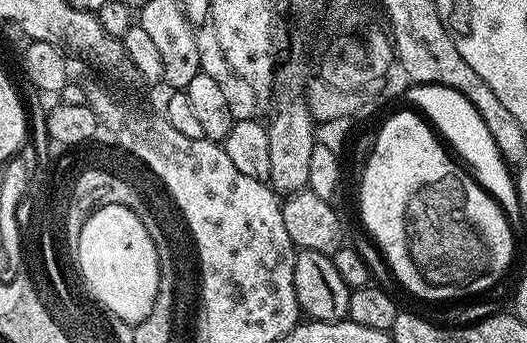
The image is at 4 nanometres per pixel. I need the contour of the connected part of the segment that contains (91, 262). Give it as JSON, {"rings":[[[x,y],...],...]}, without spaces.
{"rings":[[[121,205],[97,209],[87,218],[80,233],[80,267],[84,280],[96,301],[126,320],[145,321],[157,301],[157,247],[149,237],[149,227],[137,215]]]}

